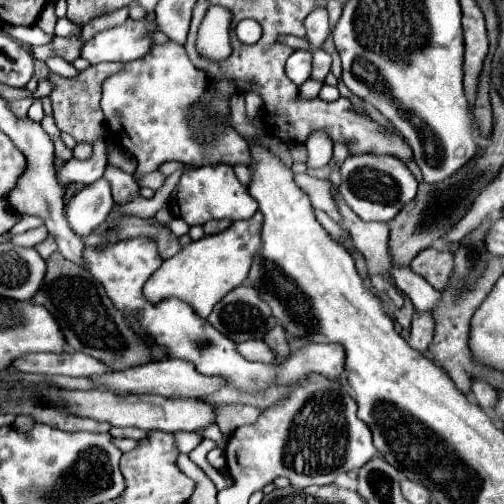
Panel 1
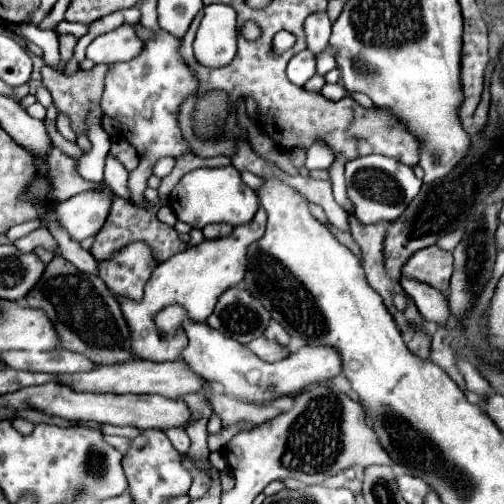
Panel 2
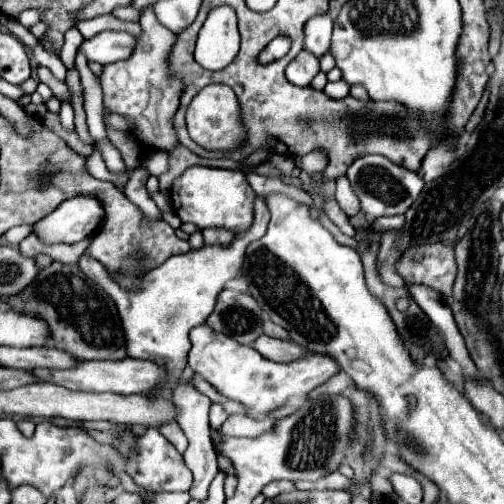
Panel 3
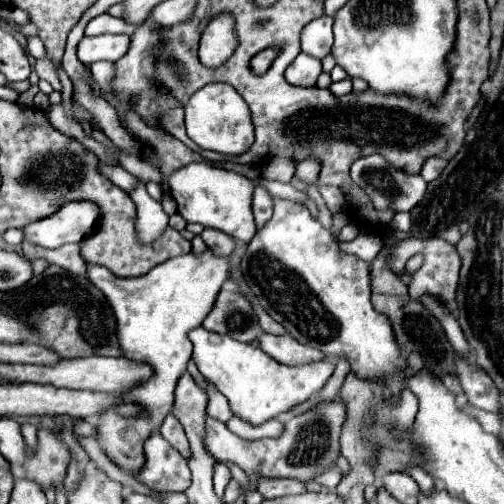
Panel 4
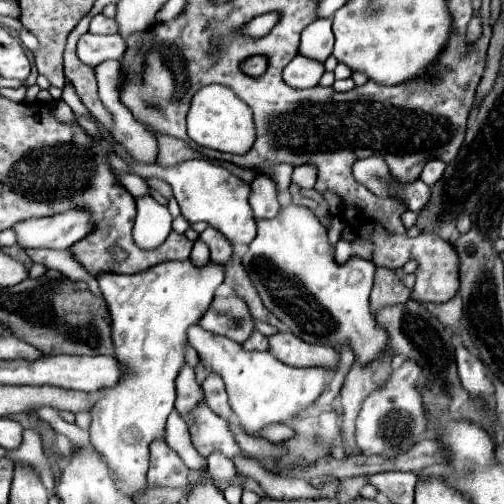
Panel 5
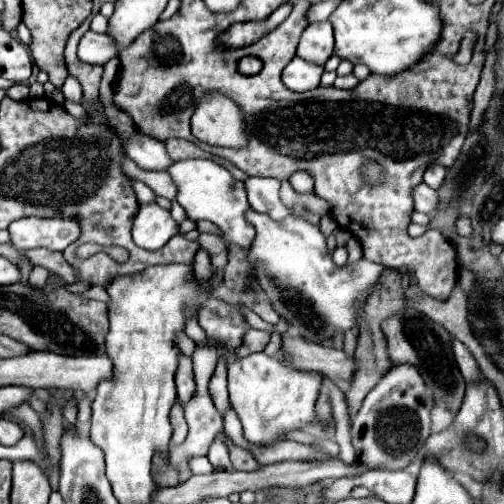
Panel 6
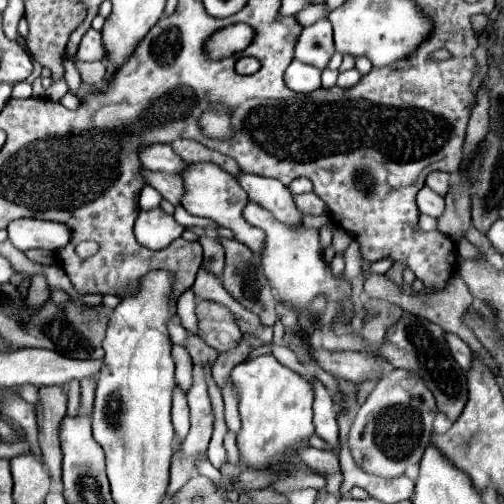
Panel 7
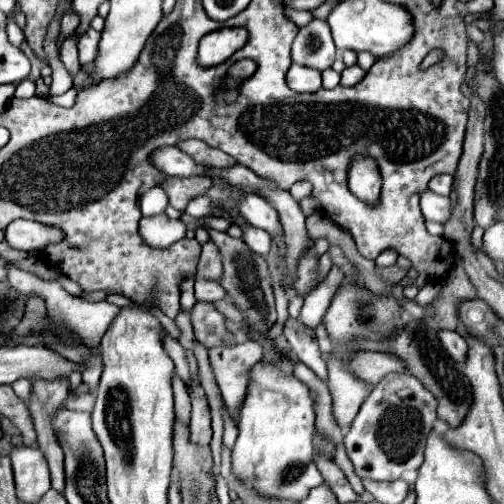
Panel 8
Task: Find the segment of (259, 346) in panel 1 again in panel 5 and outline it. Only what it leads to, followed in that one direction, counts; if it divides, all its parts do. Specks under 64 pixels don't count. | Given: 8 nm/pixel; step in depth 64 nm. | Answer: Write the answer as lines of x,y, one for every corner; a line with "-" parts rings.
278,332
268,338
268,352
272,352
280,362
288,366
324,366
336,370
338,352
332,348
324,348
320,344
306,344
296,338
292,332

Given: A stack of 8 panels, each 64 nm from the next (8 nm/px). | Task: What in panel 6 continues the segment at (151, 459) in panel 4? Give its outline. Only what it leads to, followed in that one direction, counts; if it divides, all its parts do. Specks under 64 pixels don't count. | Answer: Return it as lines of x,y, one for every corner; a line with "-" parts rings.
156,452
152,458
152,476
160,486
176,486
180,482
180,472
172,466
170,458
162,456
160,452

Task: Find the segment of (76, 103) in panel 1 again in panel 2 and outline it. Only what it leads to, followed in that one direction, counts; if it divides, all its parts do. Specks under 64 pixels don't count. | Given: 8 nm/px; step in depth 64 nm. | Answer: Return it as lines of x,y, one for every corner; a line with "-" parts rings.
97,64
90,70
79,69
73,76
60,74
52,68
42,68
42,82
46,84
48,92
52,94
54,106
58,110
58,114
66,114
70,118
70,126
76,132
76,136
80,134
88,134
88,112
96,110
96,106
100,106
100,100
104,89
104,76
110,70
110,66
106,64

